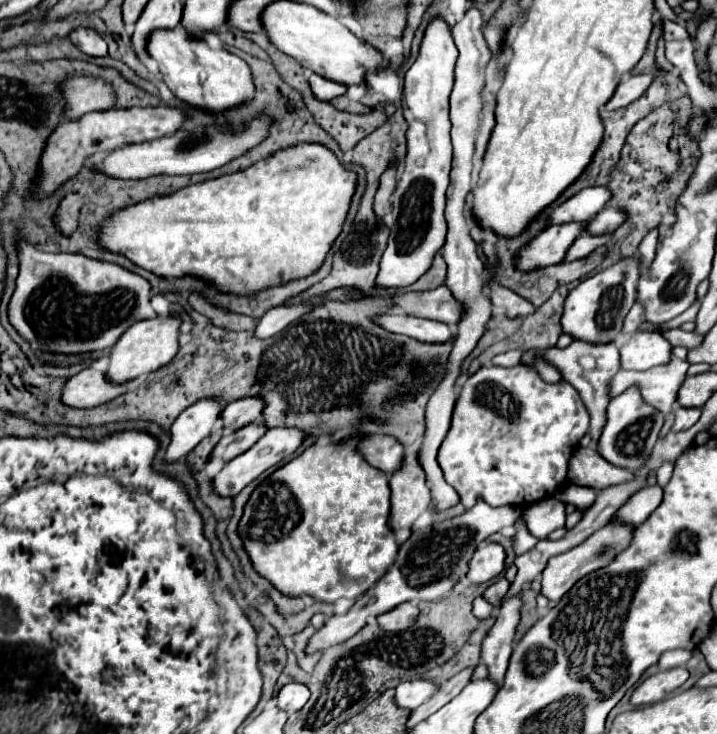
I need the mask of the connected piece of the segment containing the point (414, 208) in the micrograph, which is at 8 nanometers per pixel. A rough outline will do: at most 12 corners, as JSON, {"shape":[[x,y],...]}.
{"shape":[[431,20],[405,76],[409,124],[377,276],[409,286],[447,234],[457,48]]}

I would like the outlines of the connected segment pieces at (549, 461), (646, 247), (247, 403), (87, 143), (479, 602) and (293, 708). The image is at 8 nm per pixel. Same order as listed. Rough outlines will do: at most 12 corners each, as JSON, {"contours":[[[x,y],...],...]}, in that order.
{"contours":[[[483,366],[439,466],[461,504],[567,482],[589,412],[565,380]],[[653,228],[639,244],[643,266],[649,266],[659,242],[659,230]],[[245,396],[225,404],[227,428],[243,428],[261,418],[265,400]],[[177,108],[89,112],[57,126],[37,180],[49,194],[97,154],[171,136]],[[479,596],[473,602],[473,614],[479,620],[491,616],[493,608]],[[299,682],[285,684],[277,706],[289,714],[309,700],[309,688]]]}

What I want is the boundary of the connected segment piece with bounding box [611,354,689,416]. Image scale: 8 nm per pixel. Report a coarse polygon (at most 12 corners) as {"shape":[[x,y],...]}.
{"shape":[[673,354],[645,372],[619,370],[611,398],[639,384],[647,404],[669,416],[689,362]]}

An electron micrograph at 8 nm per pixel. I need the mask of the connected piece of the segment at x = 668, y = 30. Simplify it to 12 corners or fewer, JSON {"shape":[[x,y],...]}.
{"shape":[[663,20],[665,40],[689,40],[685,26]]}

